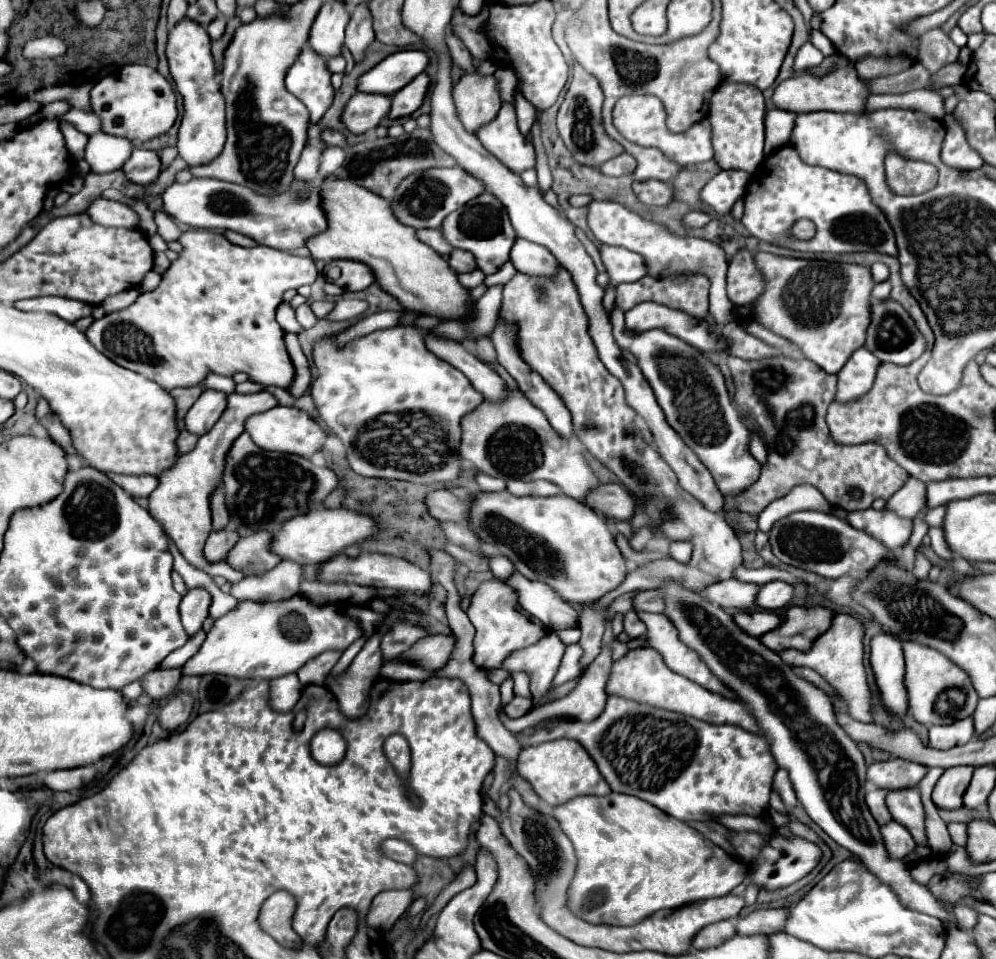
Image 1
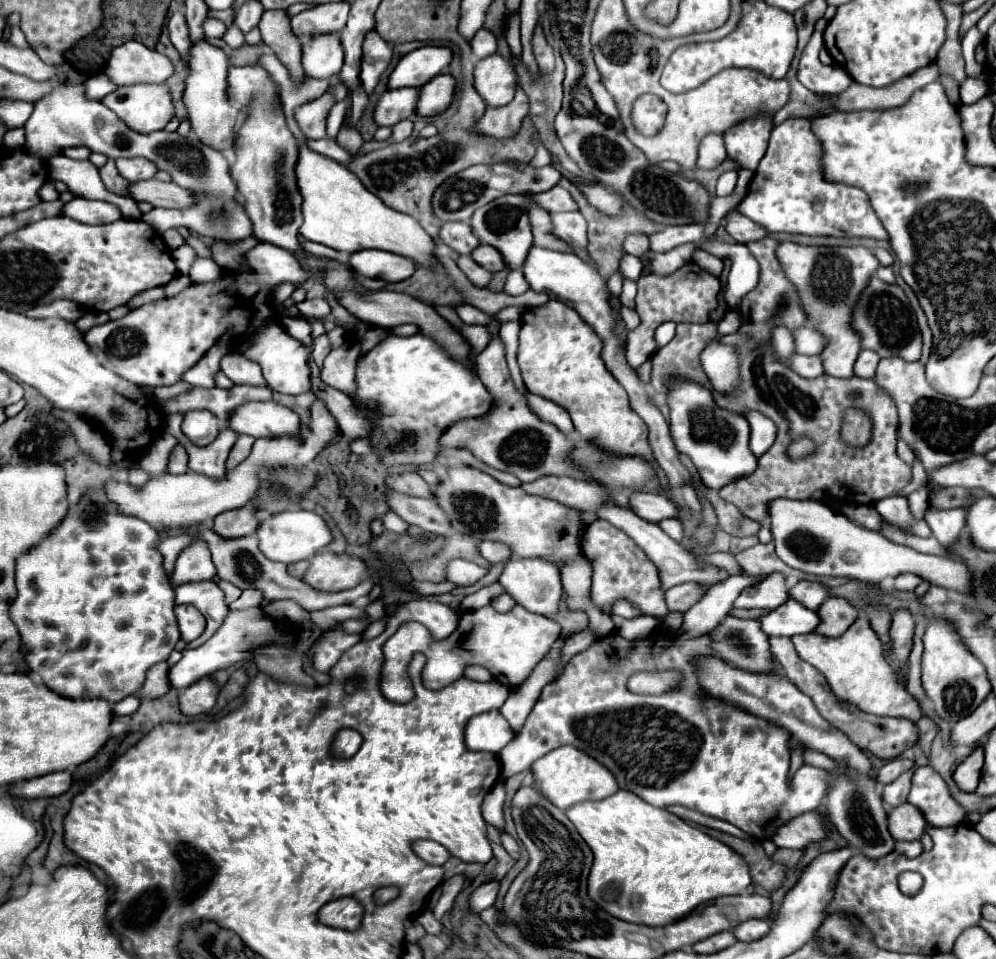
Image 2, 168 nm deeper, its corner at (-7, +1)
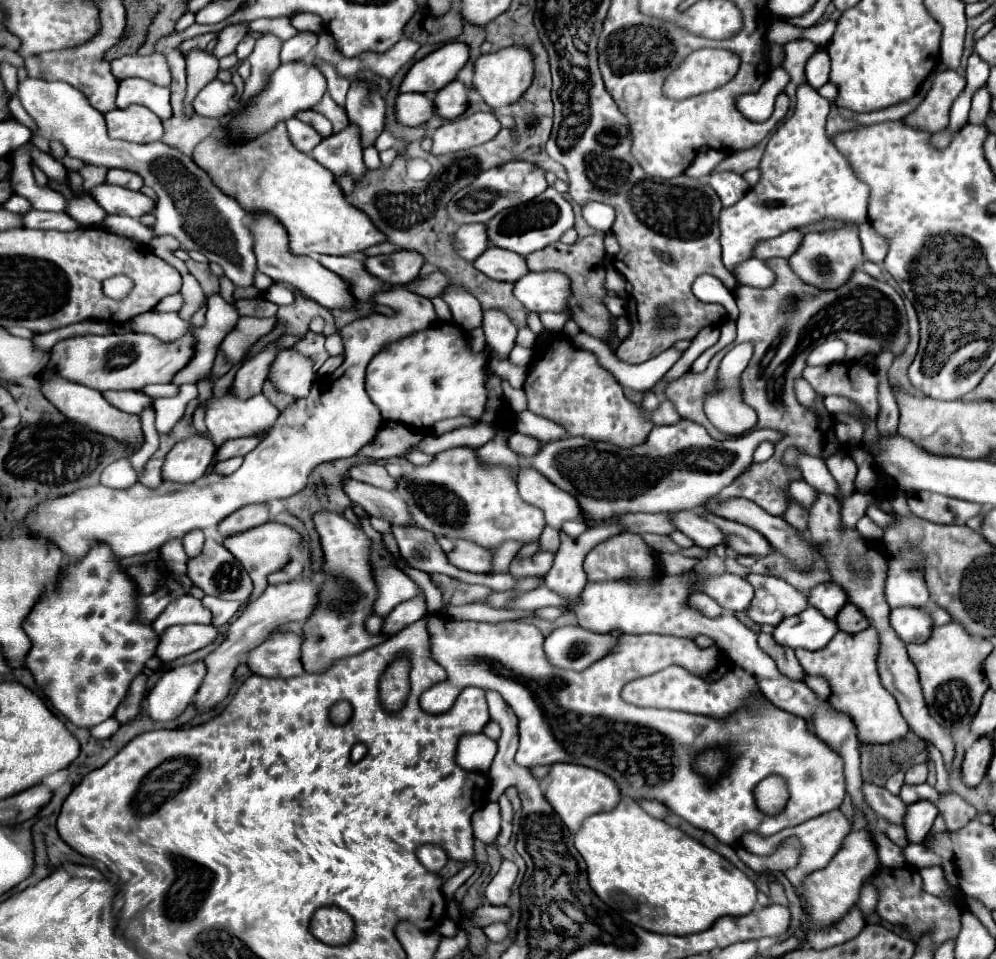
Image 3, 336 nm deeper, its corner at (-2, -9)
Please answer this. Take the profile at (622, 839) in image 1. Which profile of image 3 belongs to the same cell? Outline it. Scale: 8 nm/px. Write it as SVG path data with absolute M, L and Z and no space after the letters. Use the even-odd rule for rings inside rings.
M624 797L614 811L592 815L584 821L582 829L574 835L574 847L586 861L590 887L596 895L620 915L654 933L664 935L690 935L706 931L716 919L724 915L740 917L756 909L758 889L736 865L728 867L728 861L716 851L694 841L680 829L670 827L662 819L650 817L632 797Z

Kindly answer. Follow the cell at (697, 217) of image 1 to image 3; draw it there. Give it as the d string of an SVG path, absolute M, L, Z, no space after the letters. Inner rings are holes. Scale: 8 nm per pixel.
M748 259L748 263L740 263L736 269L738 285L750 287L770 287L776 281L774 271L760 259Z

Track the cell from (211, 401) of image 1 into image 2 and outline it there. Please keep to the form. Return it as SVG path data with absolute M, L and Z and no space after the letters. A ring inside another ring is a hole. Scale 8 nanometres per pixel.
M207 409L187 411L181 429L189 437L189 441L193 445L199 445L199 447L209 445L219 435L217 417L213 413L209 413Z

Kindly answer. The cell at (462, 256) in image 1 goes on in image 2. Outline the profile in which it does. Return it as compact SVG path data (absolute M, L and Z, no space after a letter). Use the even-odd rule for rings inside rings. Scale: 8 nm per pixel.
M479 245L479 247L471 253L471 257L473 257L473 261L475 261L477 265L485 267L485 269L491 271L491 273L505 269L505 263L503 263L499 251L493 249L491 245Z

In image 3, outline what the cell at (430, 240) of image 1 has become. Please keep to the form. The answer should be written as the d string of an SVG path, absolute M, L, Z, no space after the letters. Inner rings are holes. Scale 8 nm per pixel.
M470 223L458 229L456 233L456 251L464 257L474 261L478 255L482 255L484 249L488 249L488 233L484 223Z

